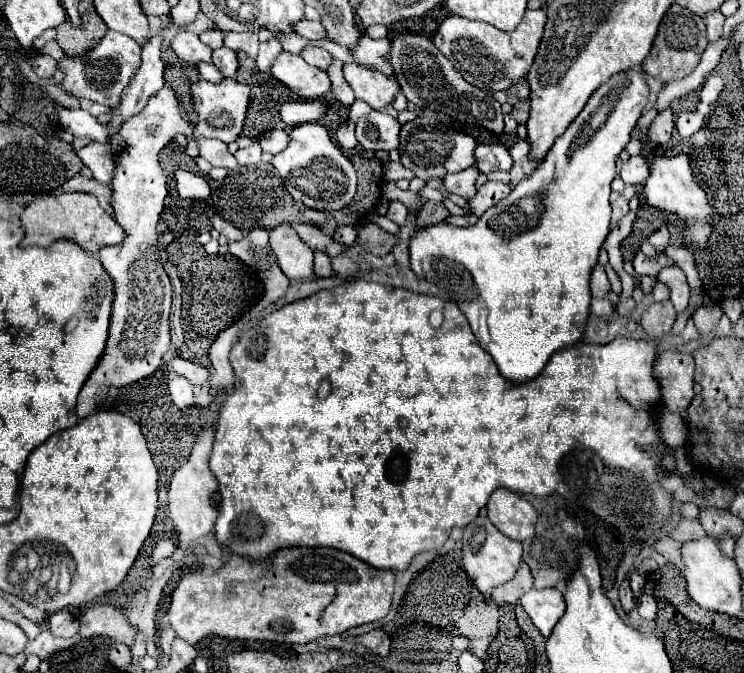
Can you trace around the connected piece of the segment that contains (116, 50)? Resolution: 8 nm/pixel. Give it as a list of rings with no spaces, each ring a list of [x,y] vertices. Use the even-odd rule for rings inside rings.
[[[108,31],[96,47],[92,47],[82,57],[66,57],[62,63],[58,63],[64,73],[64,87],[66,91],[92,99],[96,103],[114,107],[120,105],[120,93],[126,89],[130,77],[140,67],[140,45],[132,41],[128,35],[112,33]]]

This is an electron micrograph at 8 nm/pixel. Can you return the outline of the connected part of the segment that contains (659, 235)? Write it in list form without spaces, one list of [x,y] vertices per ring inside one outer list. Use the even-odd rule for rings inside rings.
[[[662,227],[662,229],[658,229],[656,233],[652,233],[648,241],[652,243],[652,247],[654,247],[656,251],[664,251],[664,249],[666,249],[666,245],[668,245],[668,239],[670,239],[668,229],[666,229],[666,227]]]

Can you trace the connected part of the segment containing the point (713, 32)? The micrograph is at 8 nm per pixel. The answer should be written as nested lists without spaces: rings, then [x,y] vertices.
[[[712,11],[712,13],[708,13],[708,17],[704,21],[706,21],[706,27],[708,27],[708,41],[720,39],[726,17],[720,11]]]

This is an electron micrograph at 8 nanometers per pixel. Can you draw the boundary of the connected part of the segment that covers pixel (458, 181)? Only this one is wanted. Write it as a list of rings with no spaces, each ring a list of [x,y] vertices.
[[[470,167],[466,171],[460,171],[460,173],[448,173],[443,179],[445,187],[452,193],[464,197],[464,199],[470,199],[474,193],[476,193],[476,179],[480,175],[480,169],[476,167]]]

